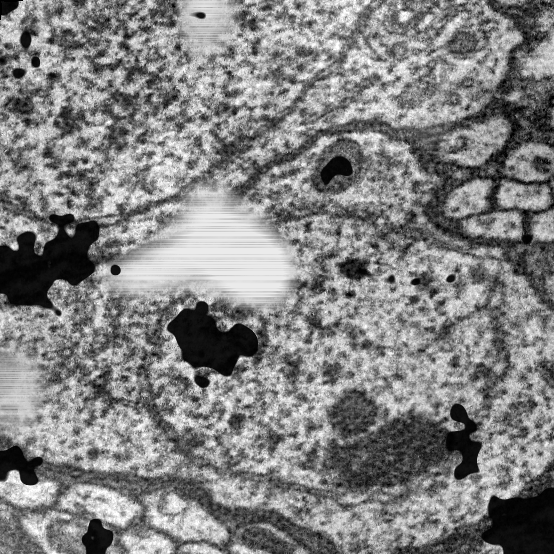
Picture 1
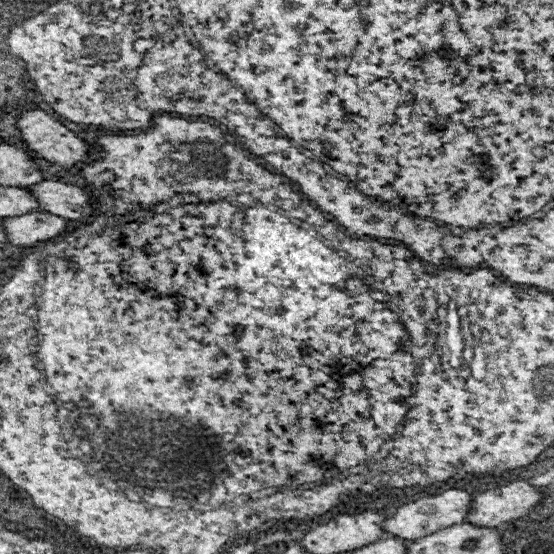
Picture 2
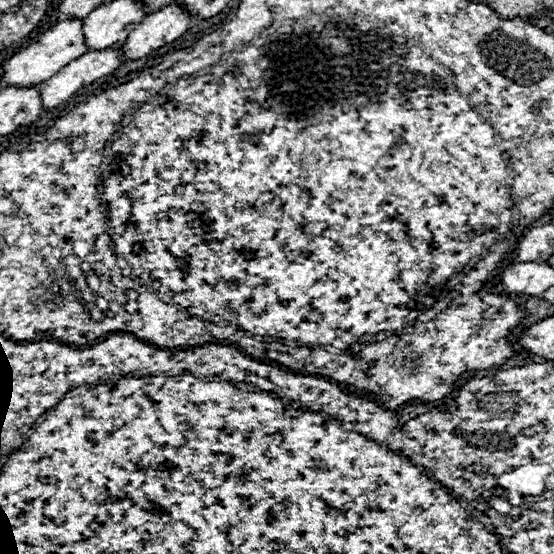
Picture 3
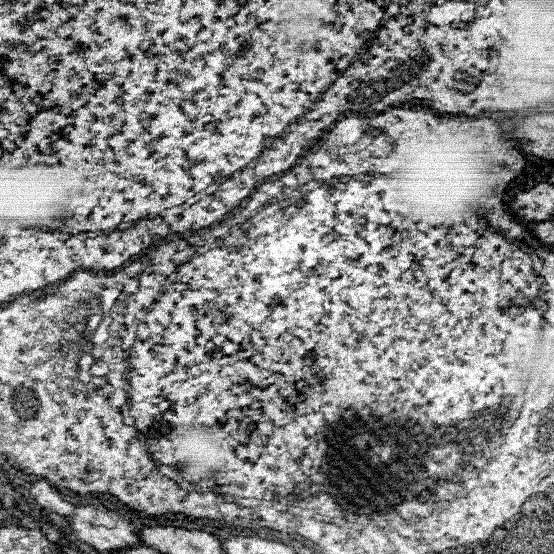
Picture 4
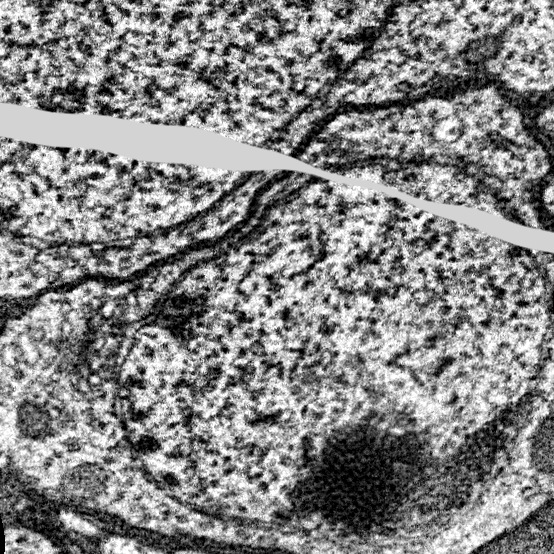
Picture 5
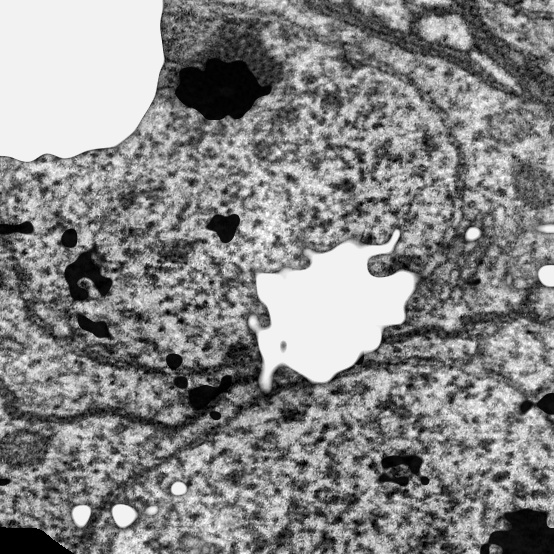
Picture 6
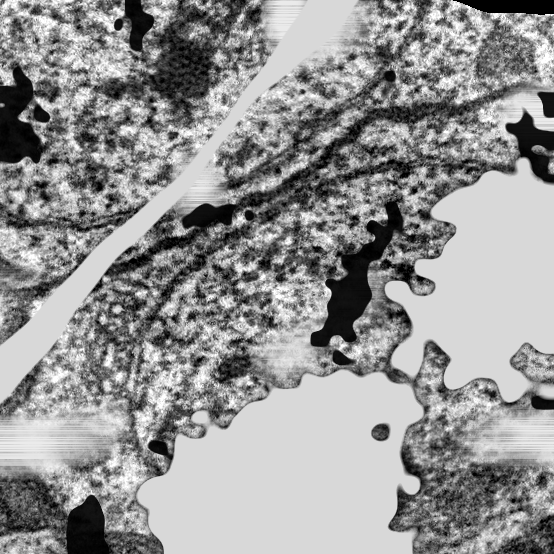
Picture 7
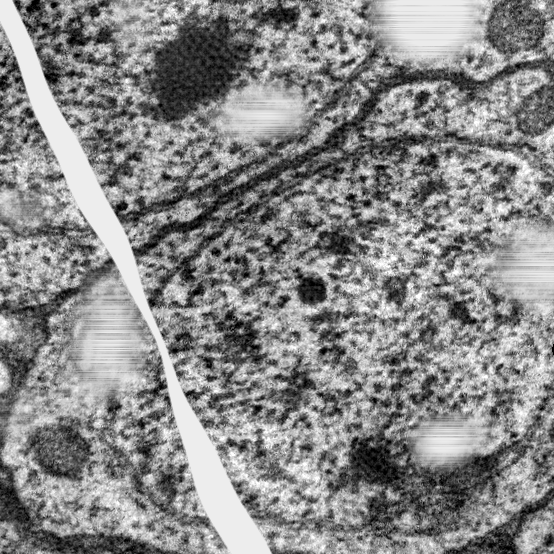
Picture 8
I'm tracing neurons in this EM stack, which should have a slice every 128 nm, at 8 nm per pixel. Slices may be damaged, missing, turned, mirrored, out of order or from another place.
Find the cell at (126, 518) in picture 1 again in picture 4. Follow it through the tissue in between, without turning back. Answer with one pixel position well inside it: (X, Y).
(188, 545)

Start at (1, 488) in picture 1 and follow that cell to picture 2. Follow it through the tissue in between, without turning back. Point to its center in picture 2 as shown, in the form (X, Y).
(495, 508)

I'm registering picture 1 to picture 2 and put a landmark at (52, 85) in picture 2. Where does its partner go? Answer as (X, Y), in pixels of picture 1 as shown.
(501, 85)

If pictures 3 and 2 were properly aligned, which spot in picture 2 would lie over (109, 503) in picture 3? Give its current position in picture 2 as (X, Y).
(504, 112)

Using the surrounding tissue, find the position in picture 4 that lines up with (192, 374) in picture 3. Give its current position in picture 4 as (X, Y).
(168, 210)

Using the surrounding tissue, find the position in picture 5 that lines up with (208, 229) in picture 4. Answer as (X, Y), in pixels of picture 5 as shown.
(204, 249)

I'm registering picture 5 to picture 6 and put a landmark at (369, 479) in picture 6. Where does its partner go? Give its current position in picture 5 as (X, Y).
(145, 85)

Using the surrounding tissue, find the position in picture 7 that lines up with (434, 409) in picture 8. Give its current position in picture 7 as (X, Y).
(440, 428)

